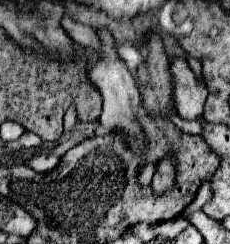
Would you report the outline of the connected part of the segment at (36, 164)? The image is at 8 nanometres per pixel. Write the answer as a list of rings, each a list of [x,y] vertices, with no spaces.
[[[37,155],[37,157],[33,157],[33,159],[27,161],[27,165],[33,171],[39,171],[39,173],[53,171],[57,167],[57,163],[59,163],[59,157],[55,157],[55,155]]]

